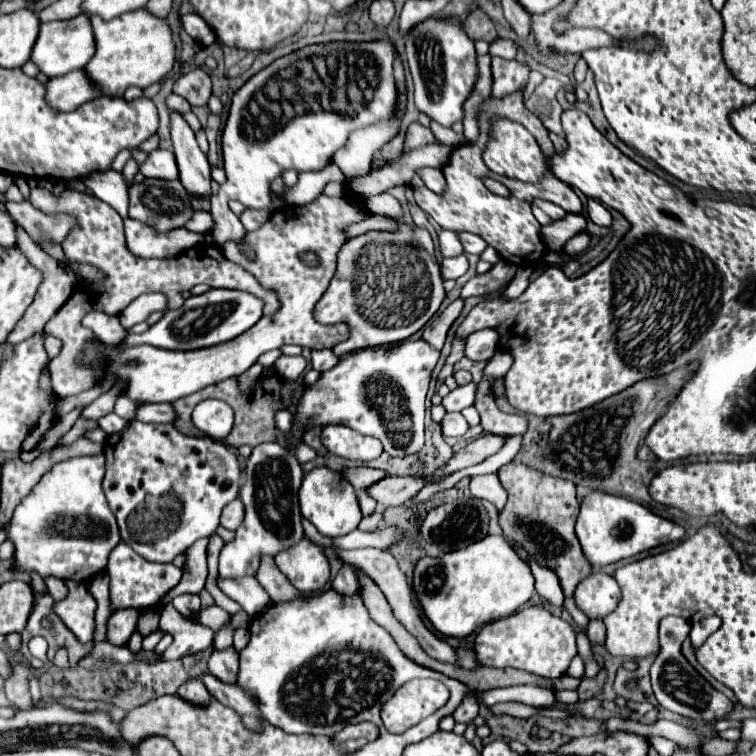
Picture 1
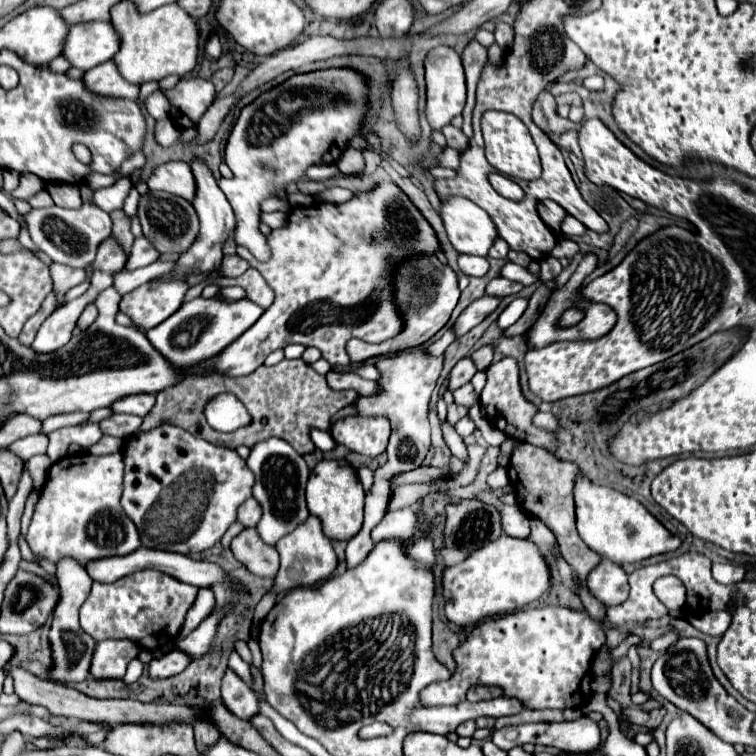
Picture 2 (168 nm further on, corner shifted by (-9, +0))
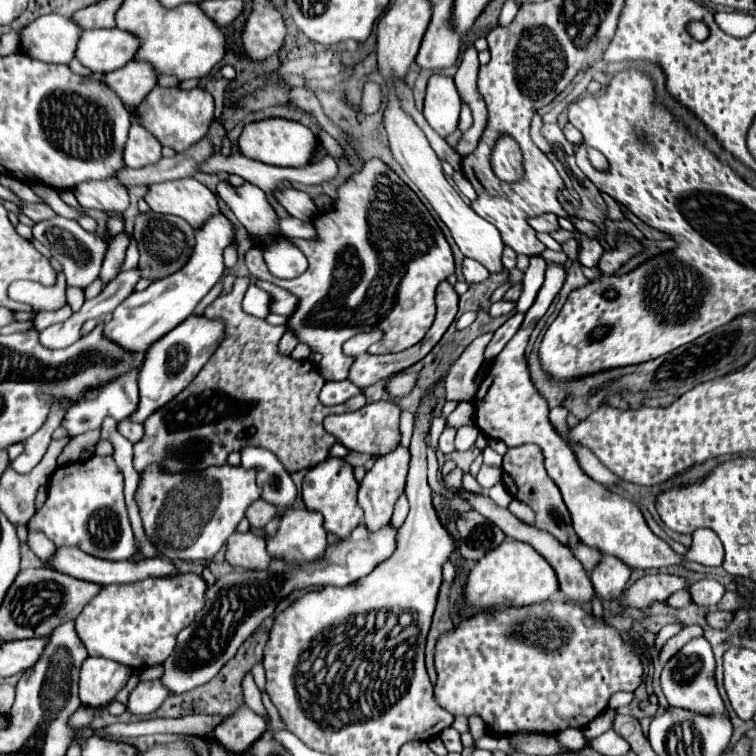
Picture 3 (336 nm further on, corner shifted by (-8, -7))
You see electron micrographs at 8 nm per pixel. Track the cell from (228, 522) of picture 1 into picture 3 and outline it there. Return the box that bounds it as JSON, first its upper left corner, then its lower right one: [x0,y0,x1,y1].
[245,499,277,529]

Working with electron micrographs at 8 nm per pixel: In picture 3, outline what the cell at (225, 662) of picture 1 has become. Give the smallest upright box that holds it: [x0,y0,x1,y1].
[213,703,265,753]

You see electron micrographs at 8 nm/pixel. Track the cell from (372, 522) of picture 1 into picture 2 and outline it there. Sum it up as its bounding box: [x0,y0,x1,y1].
[390,484,440,510]

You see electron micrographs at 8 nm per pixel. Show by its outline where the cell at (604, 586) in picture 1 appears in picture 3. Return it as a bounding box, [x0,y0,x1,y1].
[591,555,631,601]

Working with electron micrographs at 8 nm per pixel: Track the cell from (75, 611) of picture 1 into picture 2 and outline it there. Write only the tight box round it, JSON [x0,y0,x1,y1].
[48,558,96,684]

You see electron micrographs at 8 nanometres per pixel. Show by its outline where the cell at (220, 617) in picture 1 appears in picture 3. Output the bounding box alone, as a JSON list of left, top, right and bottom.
[243,673,265,715]

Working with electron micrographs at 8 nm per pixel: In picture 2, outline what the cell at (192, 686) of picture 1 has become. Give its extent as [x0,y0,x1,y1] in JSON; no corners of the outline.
[192,718,220,752]

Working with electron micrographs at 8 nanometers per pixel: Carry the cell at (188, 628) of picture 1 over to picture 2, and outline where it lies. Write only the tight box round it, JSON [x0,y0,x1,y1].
[148,650,188,680]

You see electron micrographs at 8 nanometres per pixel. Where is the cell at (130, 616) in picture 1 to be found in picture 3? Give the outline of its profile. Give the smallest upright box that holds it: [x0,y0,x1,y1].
[79,657,131,707]

